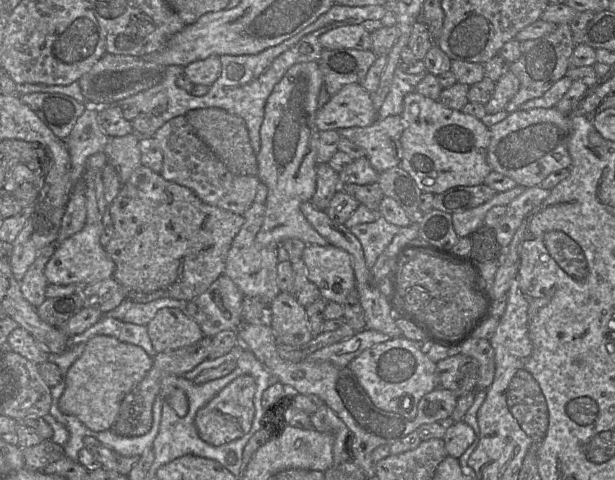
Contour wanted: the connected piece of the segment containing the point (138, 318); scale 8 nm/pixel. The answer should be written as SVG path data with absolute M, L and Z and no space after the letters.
M160 298L147 303L138 303L125 299L118 307L105 315L109 315L123 322L129 322L137 325L147 325L162 308L182 308L183 302L172 298Z

